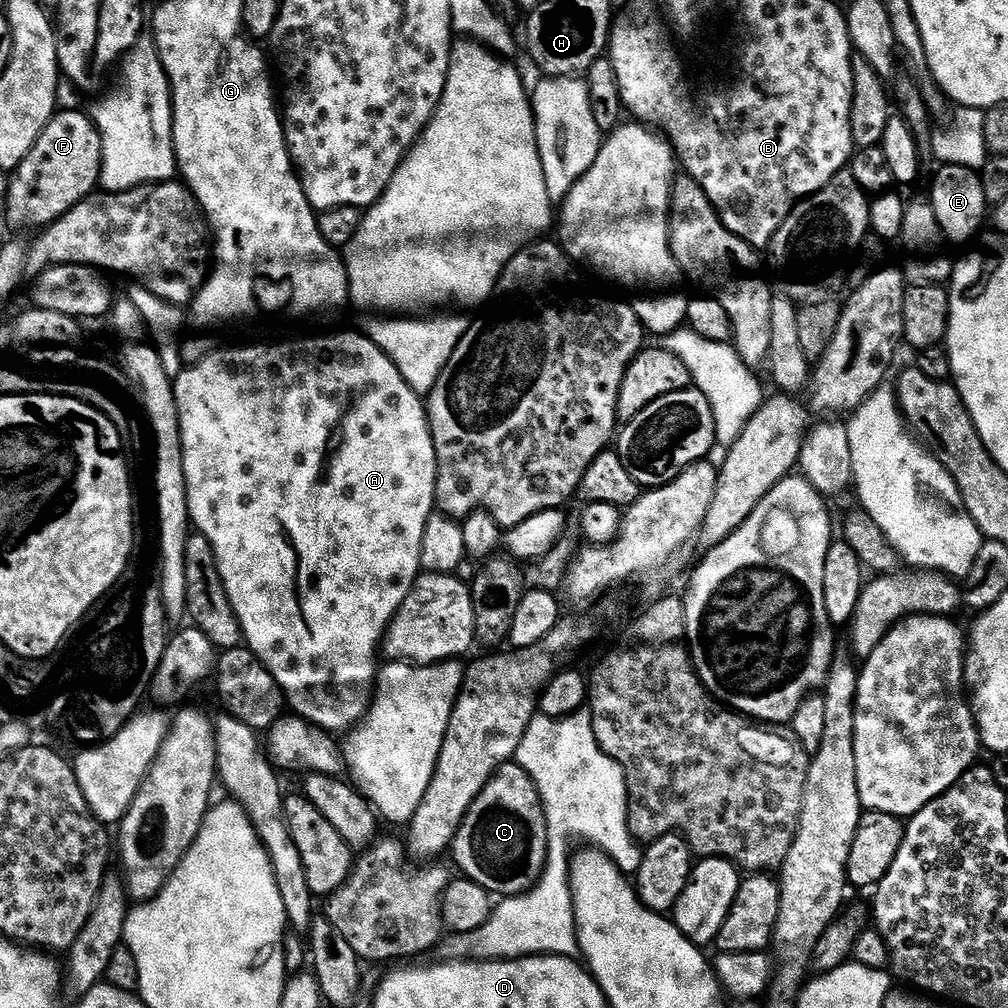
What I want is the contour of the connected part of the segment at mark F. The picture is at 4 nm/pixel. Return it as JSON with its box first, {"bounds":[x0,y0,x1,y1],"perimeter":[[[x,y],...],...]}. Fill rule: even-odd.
{"bounds":[4,109,101,228],"perimeter":[[[59,109],[9,177],[4,197],[7,222],[14,228],[28,223],[47,227],[97,189],[100,172],[101,136],[91,117],[86,112]]]}

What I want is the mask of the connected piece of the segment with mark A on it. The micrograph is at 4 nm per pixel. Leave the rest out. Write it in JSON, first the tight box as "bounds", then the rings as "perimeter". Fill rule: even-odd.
{"bounds":[174,331,436,734],"perimeter":[[[363,331],[336,332],[333,336],[312,336],[309,340],[292,340],[289,344],[248,344],[245,348],[232,348],[229,352],[216,350],[204,356],[203,359],[189,363],[186,368],[188,369],[180,377],[175,377],[174,387],[177,414],[180,417],[181,452],[184,459],[185,494],[188,496],[189,521],[199,535],[208,539],[208,544],[212,548],[216,568],[220,571],[220,580],[224,583],[224,592],[228,595],[228,601],[232,604],[234,614],[240,623],[243,643],[264,663],[266,670],[270,670],[270,674],[278,682],[280,689],[284,691],[287,707],[295,715],[323,729],[328,734],[344,731],[347,733],[355,729],[368,714],[368,709],[374,699],[374,685],[378,675],[376,652],[378,656],[378,649],[383,645],[384,636],[388,633],[393,618],[398,614],[402,602],[406,602],[414,582],[422,574],[420,567],[422,534],[426,530],[426,522],[434,515],[436,508],[436,451],[432,441],[432,431],[428,429],[428,410],[425,401],[421,393],[415,392],[406,382],[406,378],[402,378],[398,366],[394,366],[392,359]]]}

